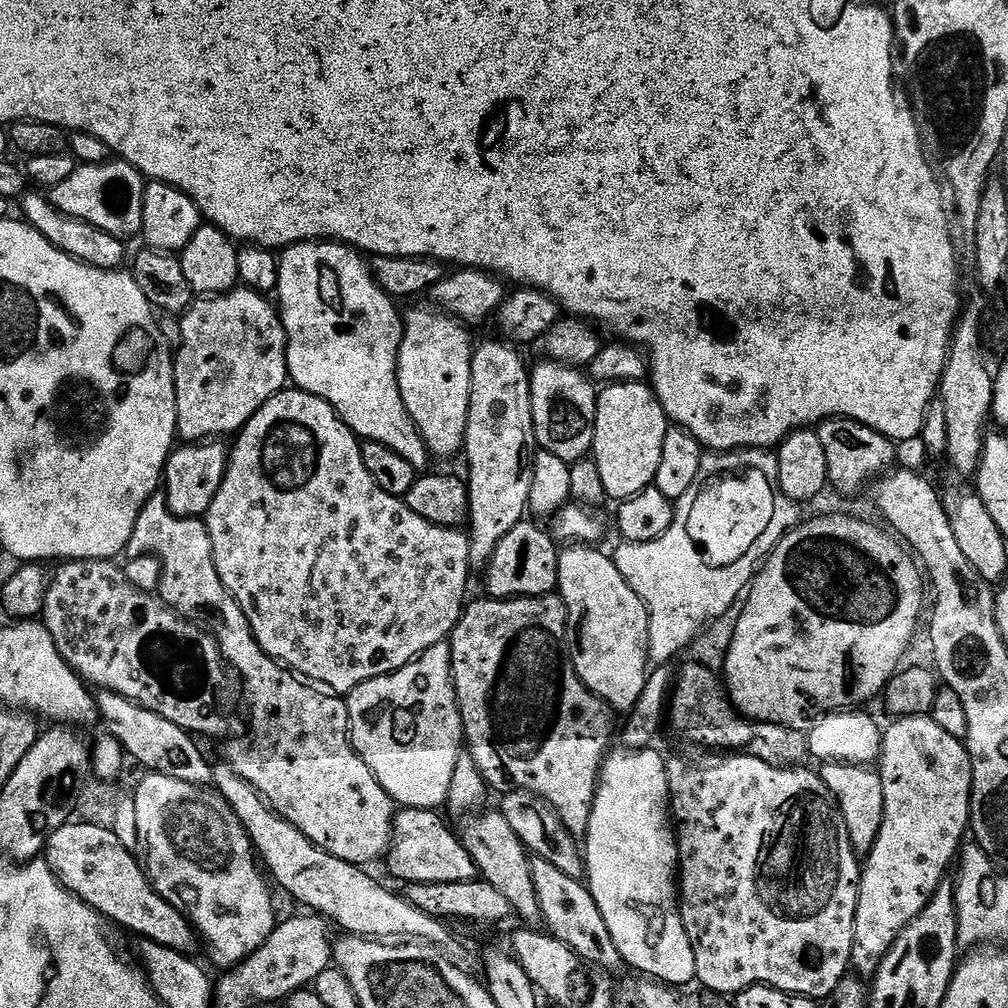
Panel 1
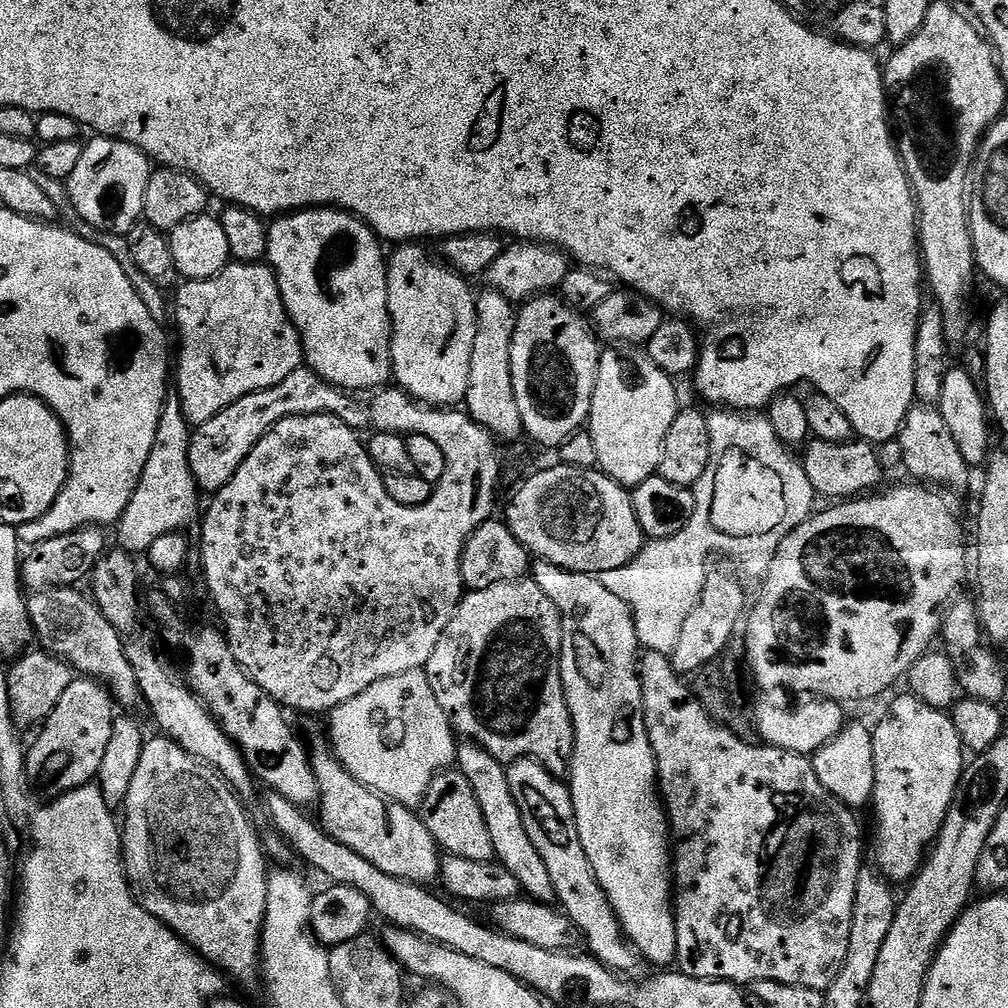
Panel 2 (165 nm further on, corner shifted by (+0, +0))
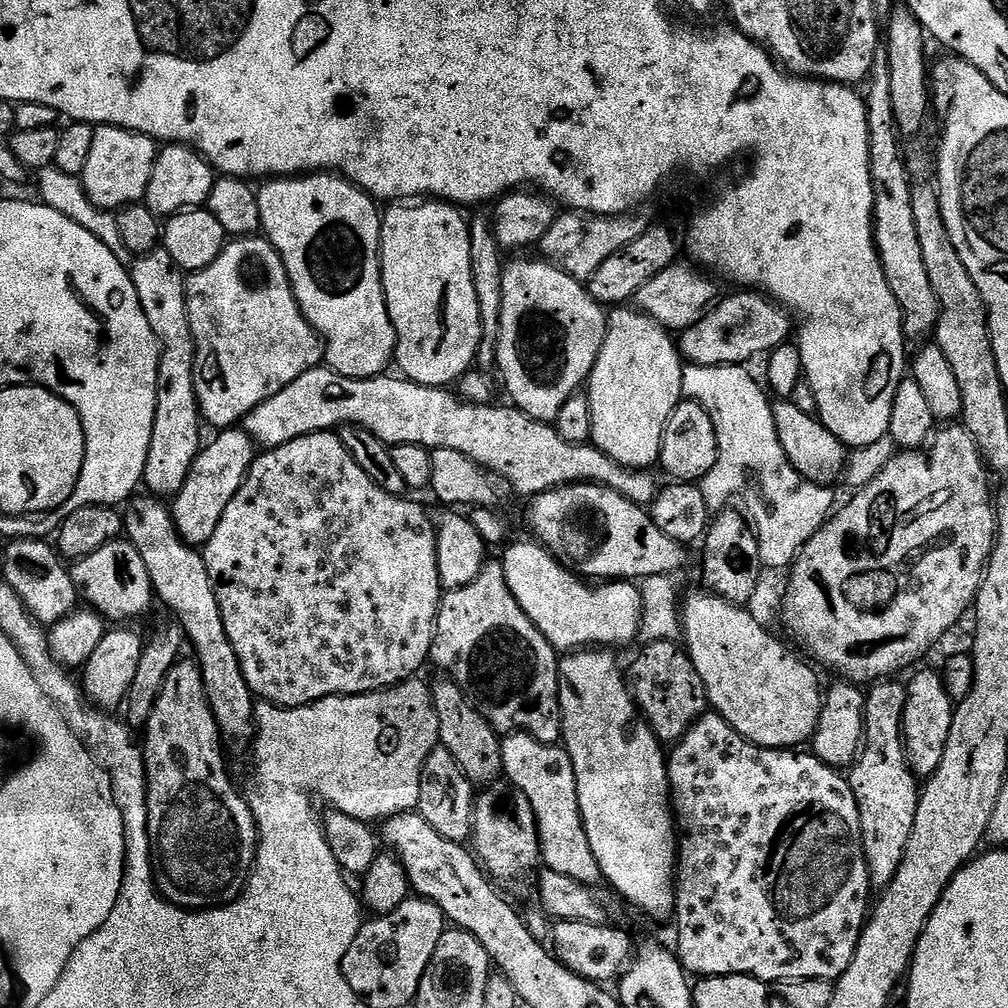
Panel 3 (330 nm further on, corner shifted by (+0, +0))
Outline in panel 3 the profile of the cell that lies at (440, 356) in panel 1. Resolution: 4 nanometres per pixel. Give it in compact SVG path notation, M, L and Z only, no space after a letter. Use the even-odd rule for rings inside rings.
M435 198L427 202L396 202L391 205L389 212L383 213L380 222L380 273L384 283L384 301L390 314L390 322L396 331L395 367L400 367L405 377L416 384L426 387L444 388L457 383L476 364L476 356L480 352L480 340L484 337L484 327L480 321L480 307L478 294L474 294L472 281L472 267L470 266L470 234L468 233L469 221L459 207Z

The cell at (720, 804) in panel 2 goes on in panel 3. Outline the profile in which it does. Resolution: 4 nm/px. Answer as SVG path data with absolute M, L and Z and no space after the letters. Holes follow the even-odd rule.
M709 710L700 716L688 727L688 732L681 740L675 741L671 745L670 755L667 757L668 766L668 786L670 789L670 799L672 802L672 815L676 822L676 874L674 877L674 887L676 890L676 911L674 913L674 921L676 920L676 945L674 951L684 966L685 972L696 978L707 978L710 976L753 976L759 980L763 980L769 986L775 986L782 980L830 980L837 981L842 973L846 970L846 966L850 966L850 962L854 958L854 950L860 941L860 932L863 930L866 921L870 916L870 900L868 904L868 892L870 893L870 885L868 883L868 867L866 866L866 858L862 850L862 834L860 833L860 823L858 822L858 802L852 793L852 787L847 779L837 769L831 768L828 764L824 764L817 756L812 755L808 750L785 750L783 748L759 748L756 744L752 744L742 734L738 734L722 717L717 716L715 711Z

